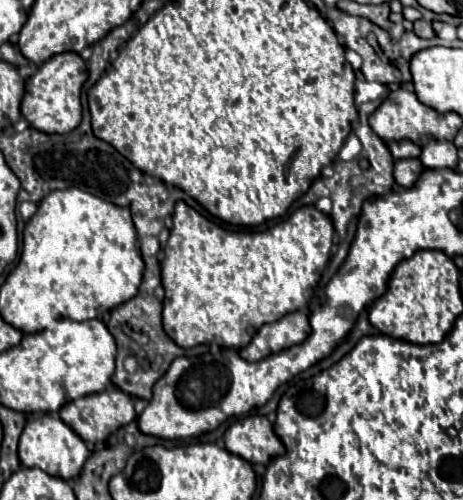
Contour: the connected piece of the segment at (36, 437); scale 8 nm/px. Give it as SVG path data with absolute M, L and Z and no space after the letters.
M51 414L35 416L31 422L27 422L21 440L19 440L19 460L25 468L41 468L49 476L57 476L61 480L73 480L81 472L81 466L85 464L89 456L89 448L77 434L61 422L61 418Z

